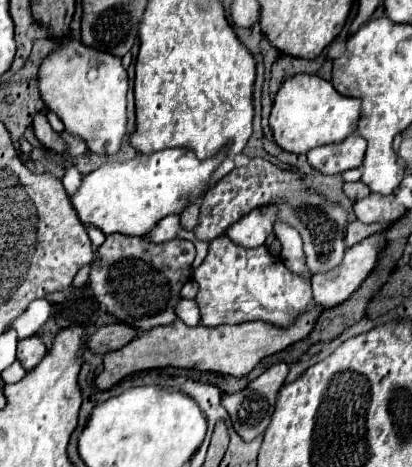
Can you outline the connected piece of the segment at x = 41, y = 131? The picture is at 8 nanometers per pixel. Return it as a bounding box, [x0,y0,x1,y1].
[33,114,65,154]

